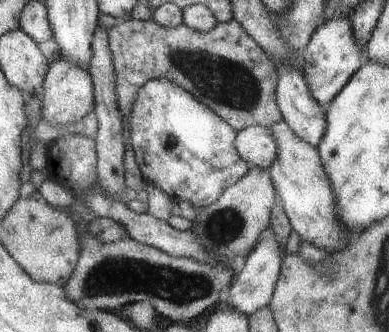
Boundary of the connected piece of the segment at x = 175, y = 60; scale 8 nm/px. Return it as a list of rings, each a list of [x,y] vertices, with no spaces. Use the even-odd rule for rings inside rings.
[[[126,19],[114,25],[110,30],[110,50],[114,59],[117,76],[119,110],[121,114],[130,117],[138,92],[148,80],[166,78],[174,84],[192,92],[198,100],[209,105],[228,124],[233,125],[238,132],[246,127],[268,127],[270,124],[282,120],[281,111],[276,103],[277,69],[273,67],[270,56],[249,36],[249,33],[232,19],[230,22],[219,22],[212,30],[200,32],[182,23],[176,28],[166,28],[153,19],[133,20]]]

